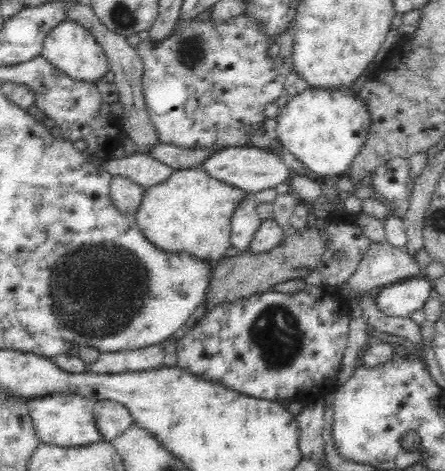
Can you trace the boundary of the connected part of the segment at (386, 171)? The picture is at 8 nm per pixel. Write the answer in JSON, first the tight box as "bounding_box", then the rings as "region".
{"bounding_box":[369,157,413,218],"region":[[[395,157],[387,165],[381,165],[369,180],[377,193],[392,201],[396,211],[392,214],[396,218],[405,217],[409,195],[413,183],[408,183],[407,159]]]}

